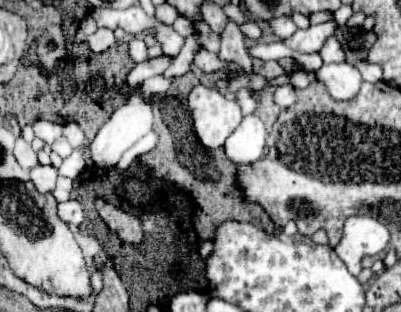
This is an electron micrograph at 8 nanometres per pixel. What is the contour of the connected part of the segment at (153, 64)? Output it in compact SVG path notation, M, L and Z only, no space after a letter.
M166 54L156 56L156 58L148 58L148 60L136 64L136 66L130 70L130 74L128 74L126 84L124 84L122 90L128 92L128 90L132 90L134 86L138 86L138 84L142 84L144 80L148 80L150 76L162 74L170 64L172 64L172 56L166 56Z

